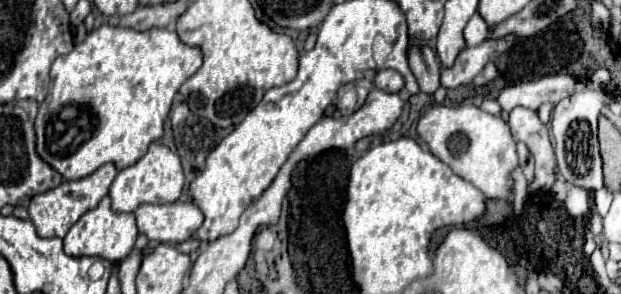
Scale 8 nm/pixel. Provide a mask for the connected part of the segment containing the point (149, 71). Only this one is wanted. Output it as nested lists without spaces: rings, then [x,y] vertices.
[[[100,25],[68,55],[58,57],[50,69],[50,91],[44,103],[40,103],[34,123],[38,155],[60,171],[64,179],[82,179],[108,161],[116,163],[118,169],[134,165],[146,153],[148,145],[164,135],[164,121],[168,119],[174,95],[200,65],[200,47],[182,43],[178,33],[166,27],[136,31],[132,27]]]

